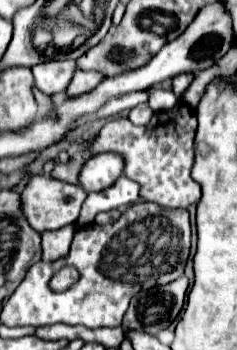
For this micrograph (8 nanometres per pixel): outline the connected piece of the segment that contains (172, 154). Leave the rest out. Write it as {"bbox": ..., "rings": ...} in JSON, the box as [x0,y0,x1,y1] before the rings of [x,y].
{"bbox":[90,74,200,208],"rings":[[[178,74],[172,78],[172,90],[178,104],[166,112],[156,112],[146,126],[134,126],[128,118],[106,122],[98,136],[90,142],[90,152],[114,152],[124,160],[124,176],[140,184],[140,198],[164,208],[188,208],[200,200],[200,186],[192,180],[190,168],[194,164],[194,136],[196,136],[196,110],[190,108],[182,96],[194,74]]]}

